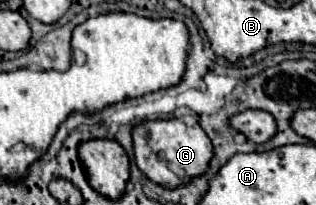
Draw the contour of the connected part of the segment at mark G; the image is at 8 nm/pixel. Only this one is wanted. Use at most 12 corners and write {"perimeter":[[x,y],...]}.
{"perimeter":[[181,119],[133,129],[141,173],[165,189],[209,171],[213,145]]}

